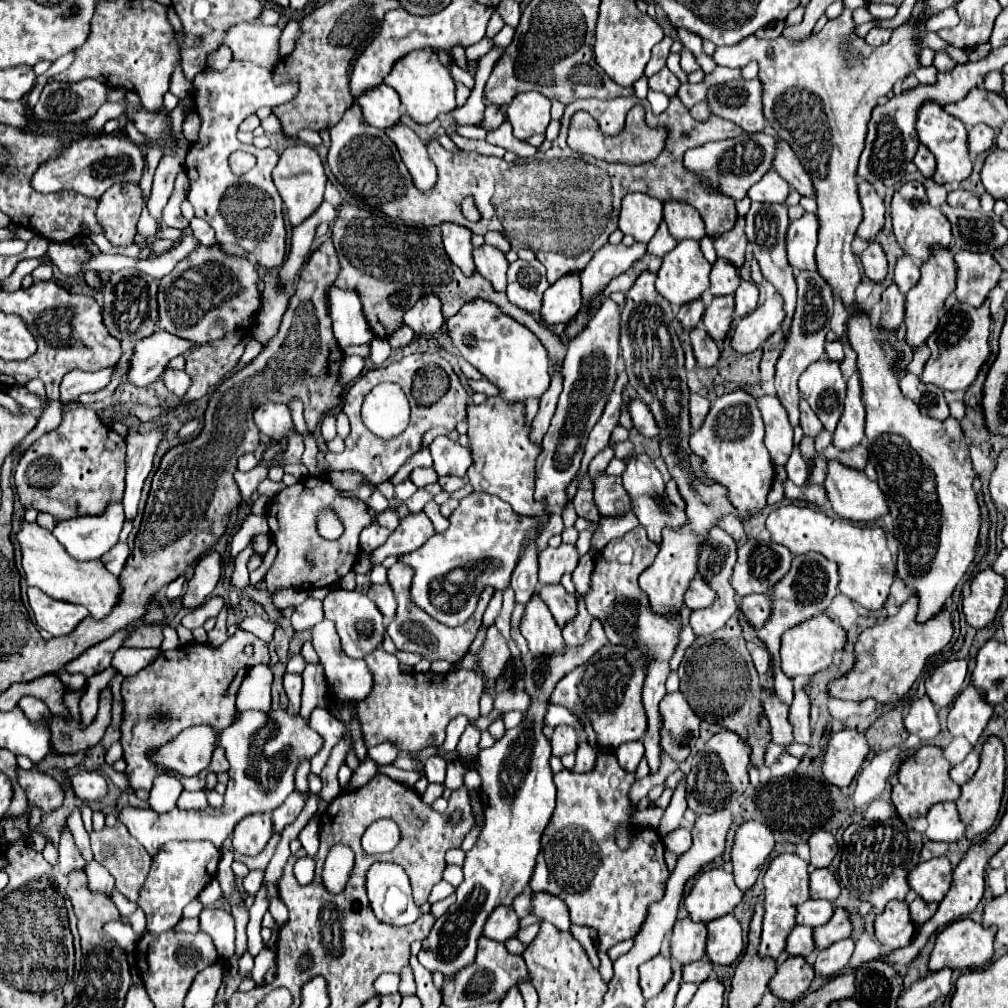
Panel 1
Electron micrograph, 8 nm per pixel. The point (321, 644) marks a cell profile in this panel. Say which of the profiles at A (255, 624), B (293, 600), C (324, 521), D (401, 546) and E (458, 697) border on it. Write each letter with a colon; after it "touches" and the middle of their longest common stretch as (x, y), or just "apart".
A: apart
B: apart
C: apart
D: apart
E: touches (373, 683)

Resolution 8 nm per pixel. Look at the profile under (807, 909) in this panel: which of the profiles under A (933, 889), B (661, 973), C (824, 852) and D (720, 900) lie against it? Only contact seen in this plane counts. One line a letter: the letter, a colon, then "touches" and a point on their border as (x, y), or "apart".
A: apart
B: apart
C: apart
D: apart

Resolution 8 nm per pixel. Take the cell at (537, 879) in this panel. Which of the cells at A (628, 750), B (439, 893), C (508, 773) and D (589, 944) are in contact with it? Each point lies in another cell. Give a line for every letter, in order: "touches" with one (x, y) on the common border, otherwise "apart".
A: touches (620, 764)
B: apart
C: touches (544, 830)
D: touches (592, 929)

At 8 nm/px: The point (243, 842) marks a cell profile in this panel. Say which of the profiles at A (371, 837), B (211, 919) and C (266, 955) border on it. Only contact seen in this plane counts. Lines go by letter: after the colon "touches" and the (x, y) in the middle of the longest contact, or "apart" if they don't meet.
A: apart
B: apart
C: apart

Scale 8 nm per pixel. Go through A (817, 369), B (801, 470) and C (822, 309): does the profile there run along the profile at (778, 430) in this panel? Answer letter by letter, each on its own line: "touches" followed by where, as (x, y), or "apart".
A: apart
B: touches (790, 455)
C: touches (784, 409)

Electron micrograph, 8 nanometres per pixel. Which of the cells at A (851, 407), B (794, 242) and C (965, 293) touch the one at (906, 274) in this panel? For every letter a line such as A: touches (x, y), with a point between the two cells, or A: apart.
A: apart
B: apart
C: apart

